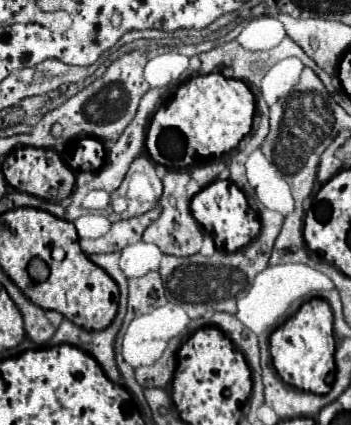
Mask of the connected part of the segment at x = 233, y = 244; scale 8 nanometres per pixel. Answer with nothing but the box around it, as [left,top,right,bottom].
[191,179,261,251]

